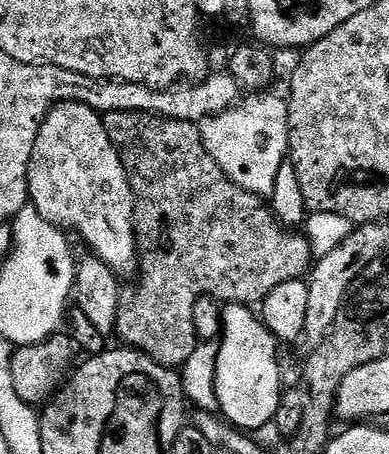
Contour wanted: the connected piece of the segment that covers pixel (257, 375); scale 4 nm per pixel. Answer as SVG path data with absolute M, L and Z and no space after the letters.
M239 303L228 304L223 311L223 322L221 325L221 348L219 349L218 365L215 369L215 393L218 397L218 405L220 414L225 414L225 419L229 423L234 423L241 431L246 433L255 432L260 426L266 425L278 418L277 410L281 407L281 363L277 360L277 347L279 348L279 341L269 330L265 328L265 321L261 318L260 314L252 306L242 305Z

